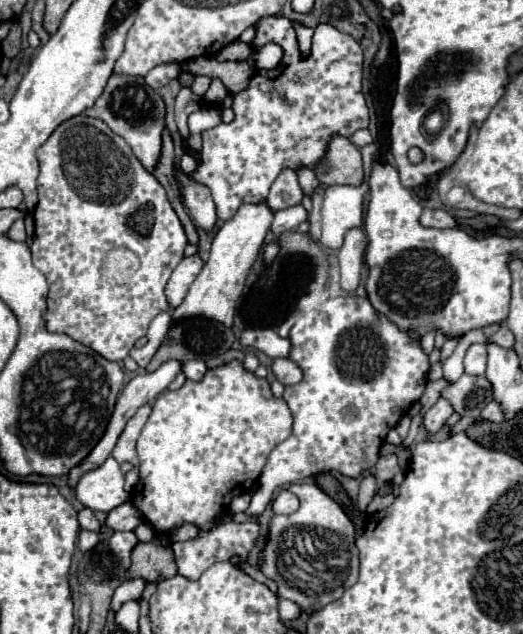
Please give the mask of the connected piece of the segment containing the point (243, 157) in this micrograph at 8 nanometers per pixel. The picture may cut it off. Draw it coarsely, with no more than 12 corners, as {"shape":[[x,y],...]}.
{"shape":[[288,18],[252,46],[284,48],[202,134],[192,174],[230,220],[282,168],[368,128],[362,48],[318,26],[300,60]]}

